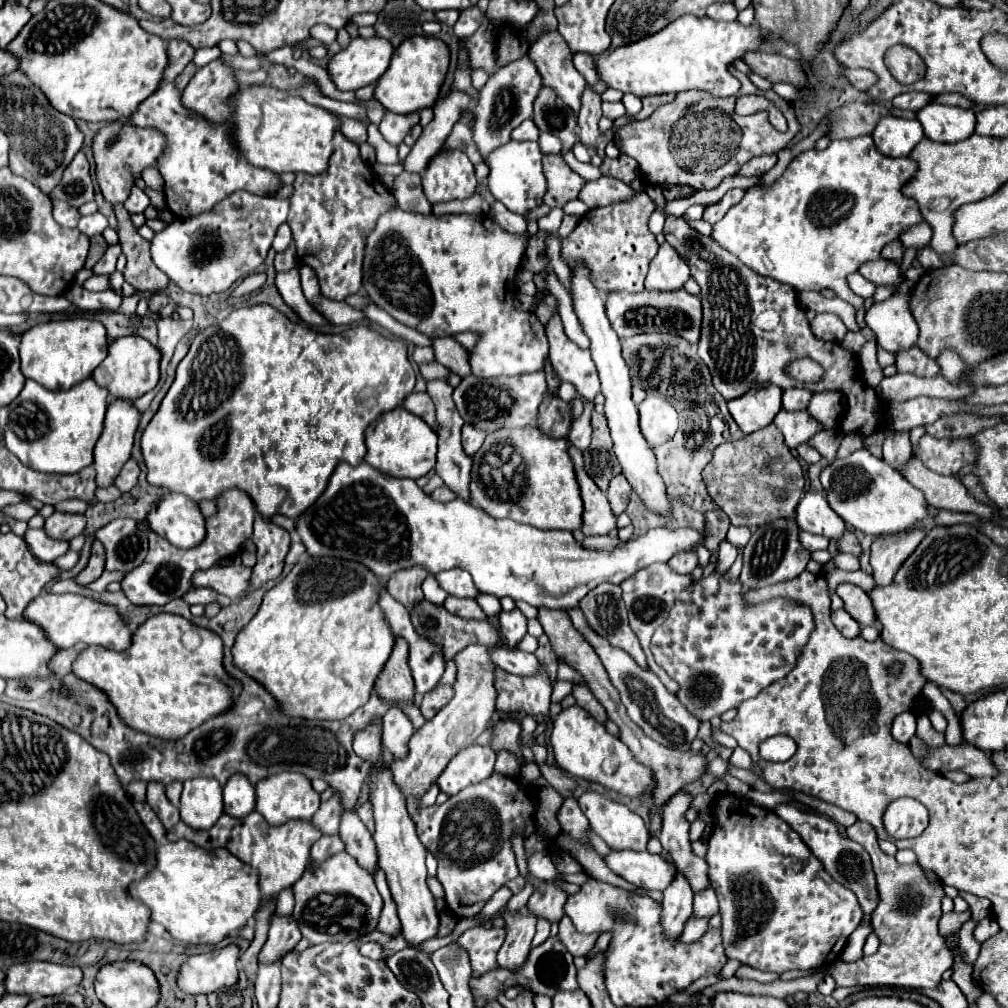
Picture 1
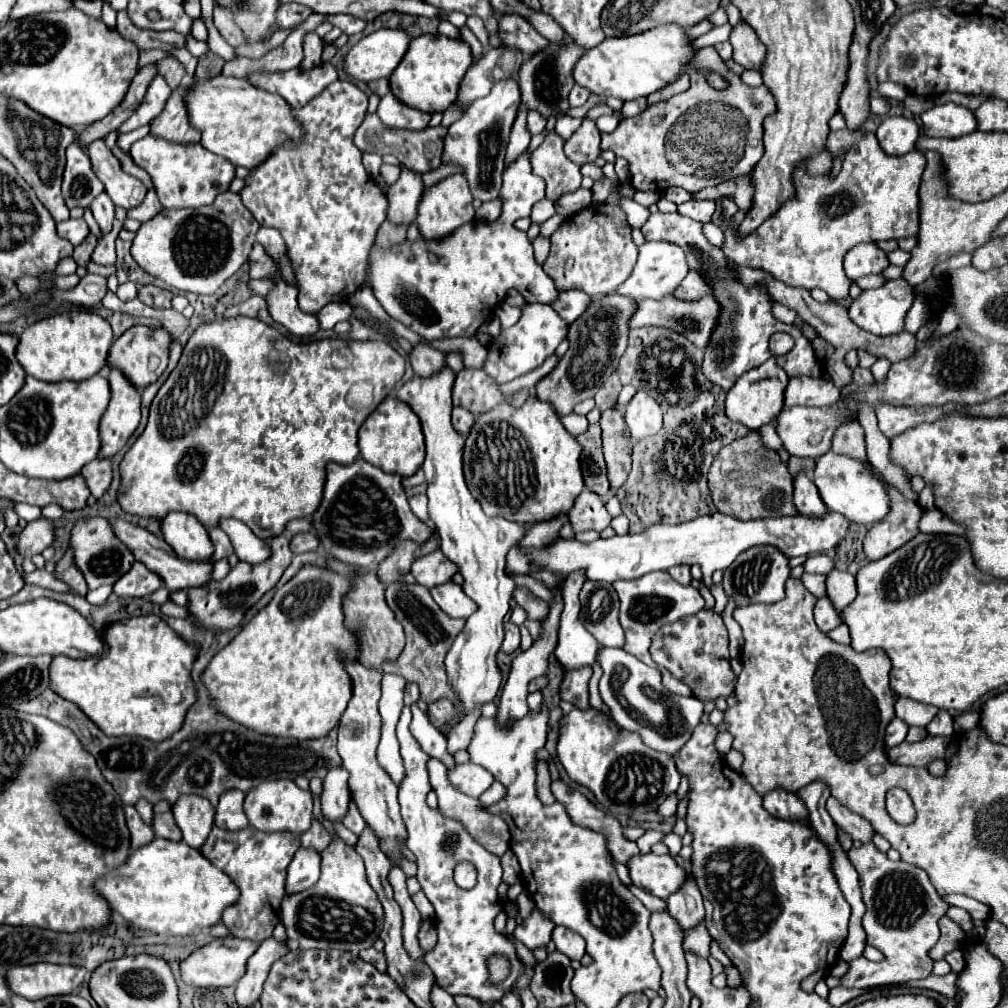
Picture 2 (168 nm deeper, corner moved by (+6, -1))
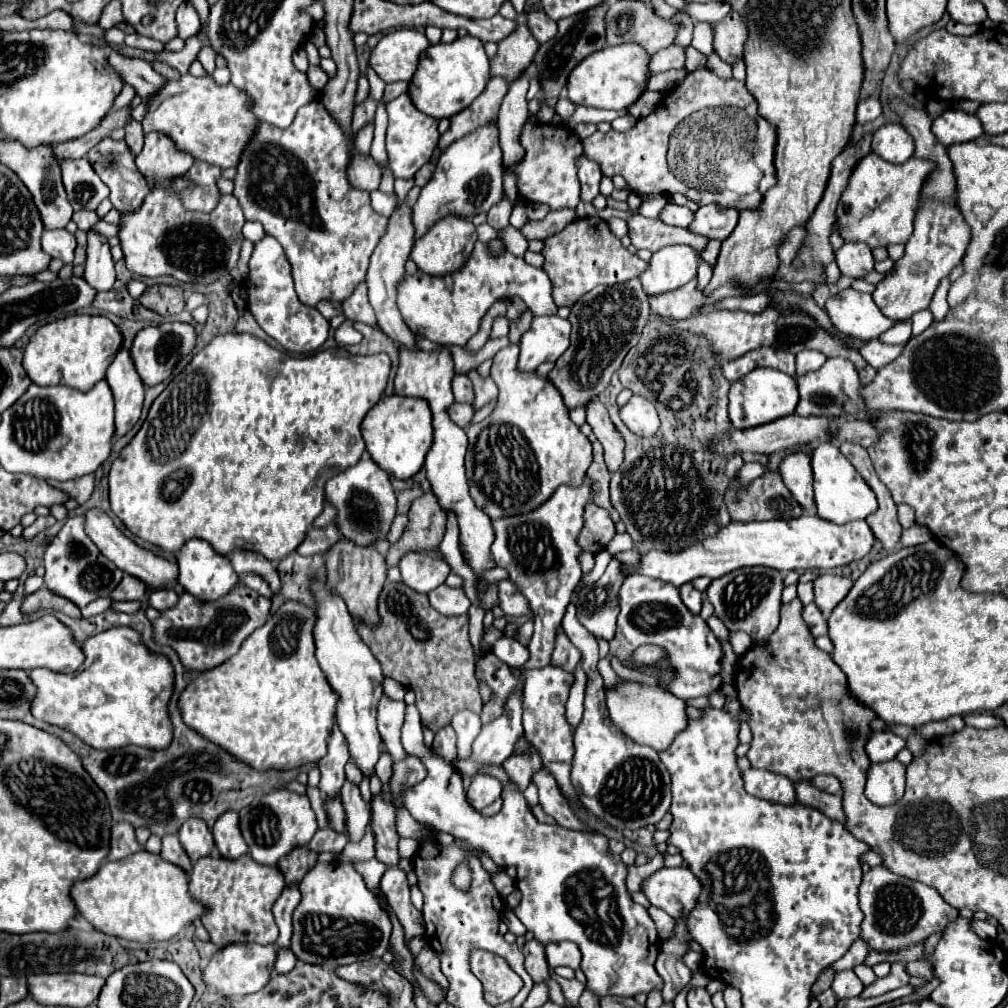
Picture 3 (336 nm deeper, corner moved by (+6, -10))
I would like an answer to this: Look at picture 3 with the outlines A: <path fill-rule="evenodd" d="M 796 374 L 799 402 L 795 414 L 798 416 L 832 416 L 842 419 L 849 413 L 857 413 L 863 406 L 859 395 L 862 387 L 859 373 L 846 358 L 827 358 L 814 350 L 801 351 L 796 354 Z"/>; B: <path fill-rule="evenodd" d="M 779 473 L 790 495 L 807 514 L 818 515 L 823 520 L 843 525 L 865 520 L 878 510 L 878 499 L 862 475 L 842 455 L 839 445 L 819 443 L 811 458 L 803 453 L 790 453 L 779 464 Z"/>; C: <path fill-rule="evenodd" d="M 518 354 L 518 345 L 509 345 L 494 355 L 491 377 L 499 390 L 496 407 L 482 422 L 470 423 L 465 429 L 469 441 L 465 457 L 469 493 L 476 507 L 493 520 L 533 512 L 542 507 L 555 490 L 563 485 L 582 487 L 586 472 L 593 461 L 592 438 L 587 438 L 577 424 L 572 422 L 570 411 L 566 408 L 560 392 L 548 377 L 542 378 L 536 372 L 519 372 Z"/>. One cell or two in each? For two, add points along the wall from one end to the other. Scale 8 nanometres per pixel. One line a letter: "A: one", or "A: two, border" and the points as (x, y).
A: two, border (827, 358), (818, 369), (810, 370), (797, 376)
B: two, border (811, 458), (813, 501), (817, 514)
C: one

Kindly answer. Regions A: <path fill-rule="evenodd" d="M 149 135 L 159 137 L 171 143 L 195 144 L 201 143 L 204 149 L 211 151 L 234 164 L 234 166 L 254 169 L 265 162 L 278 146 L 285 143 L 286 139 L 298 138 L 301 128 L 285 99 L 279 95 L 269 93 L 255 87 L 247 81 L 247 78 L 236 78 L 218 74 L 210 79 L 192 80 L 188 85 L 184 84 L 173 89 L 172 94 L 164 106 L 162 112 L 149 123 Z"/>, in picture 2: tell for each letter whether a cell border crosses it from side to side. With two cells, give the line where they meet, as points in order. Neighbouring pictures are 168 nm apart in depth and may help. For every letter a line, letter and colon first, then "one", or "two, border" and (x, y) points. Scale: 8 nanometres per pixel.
A: two, border (187, 85), (183, 96), (183, 103), (188, 122), (200, 133), (199, 141)

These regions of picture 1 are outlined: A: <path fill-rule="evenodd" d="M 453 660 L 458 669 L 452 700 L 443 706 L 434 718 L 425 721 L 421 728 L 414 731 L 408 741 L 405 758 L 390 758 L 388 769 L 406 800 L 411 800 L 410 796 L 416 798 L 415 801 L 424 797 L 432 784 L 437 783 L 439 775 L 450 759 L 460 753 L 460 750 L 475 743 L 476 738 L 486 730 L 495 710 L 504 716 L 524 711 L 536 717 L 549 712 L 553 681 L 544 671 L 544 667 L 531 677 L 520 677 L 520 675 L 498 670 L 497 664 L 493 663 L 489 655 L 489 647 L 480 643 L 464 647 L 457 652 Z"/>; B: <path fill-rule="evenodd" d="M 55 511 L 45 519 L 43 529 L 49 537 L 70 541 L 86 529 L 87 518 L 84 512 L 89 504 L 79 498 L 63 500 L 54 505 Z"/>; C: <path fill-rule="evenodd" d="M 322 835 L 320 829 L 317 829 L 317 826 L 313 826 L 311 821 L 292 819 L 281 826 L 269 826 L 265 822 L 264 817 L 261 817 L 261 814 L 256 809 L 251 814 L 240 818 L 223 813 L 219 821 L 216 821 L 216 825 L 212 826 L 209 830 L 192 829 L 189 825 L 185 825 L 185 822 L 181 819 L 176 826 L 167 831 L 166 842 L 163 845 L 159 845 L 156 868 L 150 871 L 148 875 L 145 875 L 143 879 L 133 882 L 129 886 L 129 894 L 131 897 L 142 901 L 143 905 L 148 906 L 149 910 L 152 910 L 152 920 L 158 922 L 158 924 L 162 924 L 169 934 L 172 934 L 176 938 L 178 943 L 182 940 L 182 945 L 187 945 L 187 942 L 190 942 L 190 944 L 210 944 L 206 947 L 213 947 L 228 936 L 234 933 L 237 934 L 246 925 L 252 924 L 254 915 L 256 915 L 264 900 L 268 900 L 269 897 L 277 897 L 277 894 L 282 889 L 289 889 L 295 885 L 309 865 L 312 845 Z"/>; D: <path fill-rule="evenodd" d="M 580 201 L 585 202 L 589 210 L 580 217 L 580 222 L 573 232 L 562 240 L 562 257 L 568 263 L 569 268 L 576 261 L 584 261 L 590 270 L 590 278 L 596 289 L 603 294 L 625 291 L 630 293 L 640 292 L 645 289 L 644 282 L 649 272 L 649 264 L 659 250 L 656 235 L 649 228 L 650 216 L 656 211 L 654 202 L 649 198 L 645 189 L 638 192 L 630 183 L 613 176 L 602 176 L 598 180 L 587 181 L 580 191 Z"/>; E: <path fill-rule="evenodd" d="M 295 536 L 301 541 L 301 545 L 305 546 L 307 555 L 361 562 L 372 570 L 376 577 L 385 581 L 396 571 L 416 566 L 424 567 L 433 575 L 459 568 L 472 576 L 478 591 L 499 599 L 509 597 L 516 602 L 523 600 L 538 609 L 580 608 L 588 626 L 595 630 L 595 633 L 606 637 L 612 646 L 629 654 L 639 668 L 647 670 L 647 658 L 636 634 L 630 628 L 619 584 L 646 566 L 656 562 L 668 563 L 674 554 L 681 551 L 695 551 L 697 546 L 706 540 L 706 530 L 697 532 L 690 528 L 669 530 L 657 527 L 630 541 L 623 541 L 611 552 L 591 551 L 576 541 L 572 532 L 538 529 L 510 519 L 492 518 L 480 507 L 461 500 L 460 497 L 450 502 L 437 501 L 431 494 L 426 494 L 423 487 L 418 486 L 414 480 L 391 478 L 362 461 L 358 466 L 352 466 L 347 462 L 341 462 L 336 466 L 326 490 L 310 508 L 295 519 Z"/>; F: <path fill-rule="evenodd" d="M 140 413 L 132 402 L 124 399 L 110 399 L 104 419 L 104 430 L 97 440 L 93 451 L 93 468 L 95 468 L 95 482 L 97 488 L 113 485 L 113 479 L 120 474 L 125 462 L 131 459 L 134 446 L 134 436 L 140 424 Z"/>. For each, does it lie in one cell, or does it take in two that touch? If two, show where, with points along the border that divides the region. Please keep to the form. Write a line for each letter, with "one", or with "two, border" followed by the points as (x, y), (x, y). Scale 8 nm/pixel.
A: two, border (497, 670), (494, 672), (493, 681), (496, 695), (495, 709)
B: two, border (55, 511), (69, 512), (83, 514)
C: two, border (166, 842), (183, 838), (201, 847), (224, 846), (256, 871), (258, 886), (264, 899)
D: two, border (637, 192), (626, 201), (591, 207), (589, 209)
E: two, border (618, 585), (610, 581), (599, 583), (579, 601), (579, 607)
F: one

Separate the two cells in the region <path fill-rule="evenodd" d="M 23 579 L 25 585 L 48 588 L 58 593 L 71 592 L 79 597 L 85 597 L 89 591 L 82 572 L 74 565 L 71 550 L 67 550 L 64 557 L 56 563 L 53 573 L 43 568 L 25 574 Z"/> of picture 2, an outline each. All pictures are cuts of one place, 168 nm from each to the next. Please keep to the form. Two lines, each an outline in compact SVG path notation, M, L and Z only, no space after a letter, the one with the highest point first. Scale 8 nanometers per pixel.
M67 550L64 553L64 557L56 563L54 569L54 577L63 581L71 589L71 593L78 595L79 597L85 597L88 594L88 586L82 572L74 565L73 552Z
M38 569L23 576L25 585L33 585L41 587L42 589L51 589L51 591L56 591L58 593L70 593L71 589L60 581L60 579L56 579L54 574L49 571L43 569Z

